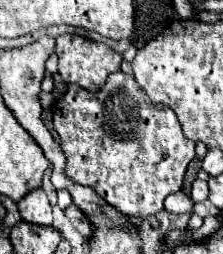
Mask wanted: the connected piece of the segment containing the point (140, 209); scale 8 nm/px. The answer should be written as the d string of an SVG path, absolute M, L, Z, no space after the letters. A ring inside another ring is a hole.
M116 71L96 93L80 89L78 85L68 85L66 95L54 105L52 111L52 123L56 133L60 135L60 147L64 149L68 159L66 175L80 185L92 187L118 211L136 219L144 219L152 213L162 211L164 199L182 189L184 173L188 163L194 159L196 145L192 145L192 141L184 137L180 123L170 107L148 103L148 97L144 95L144 91L140 91L132 75Z

